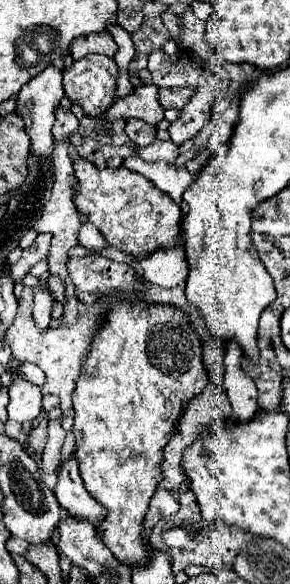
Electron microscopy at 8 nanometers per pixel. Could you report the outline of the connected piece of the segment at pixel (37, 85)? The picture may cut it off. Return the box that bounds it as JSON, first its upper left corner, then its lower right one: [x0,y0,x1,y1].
[16,67,64,157]

